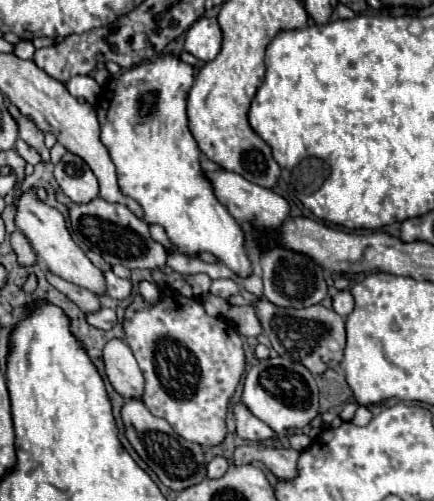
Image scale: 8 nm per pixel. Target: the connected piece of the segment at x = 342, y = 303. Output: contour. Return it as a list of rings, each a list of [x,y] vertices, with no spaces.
[[[349,289],[339,291],[339,293],[333,297],[333,309],[335,309],[335,313],[339,313],[341,317],[347,317],[347,315],[353,311],[353,295],[349,293]]]

